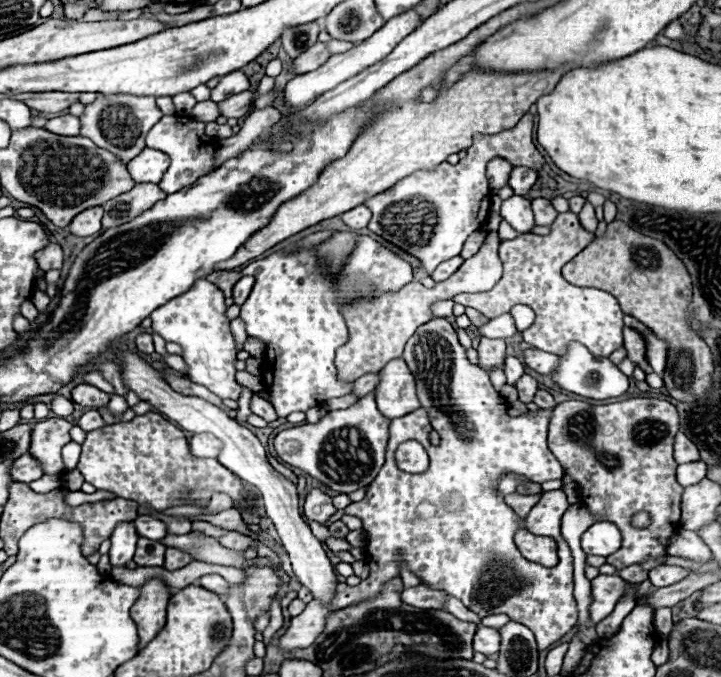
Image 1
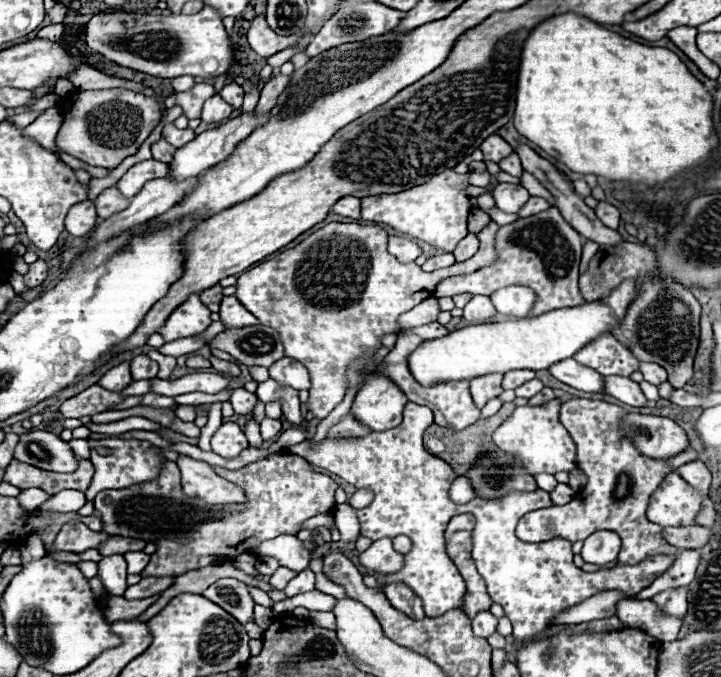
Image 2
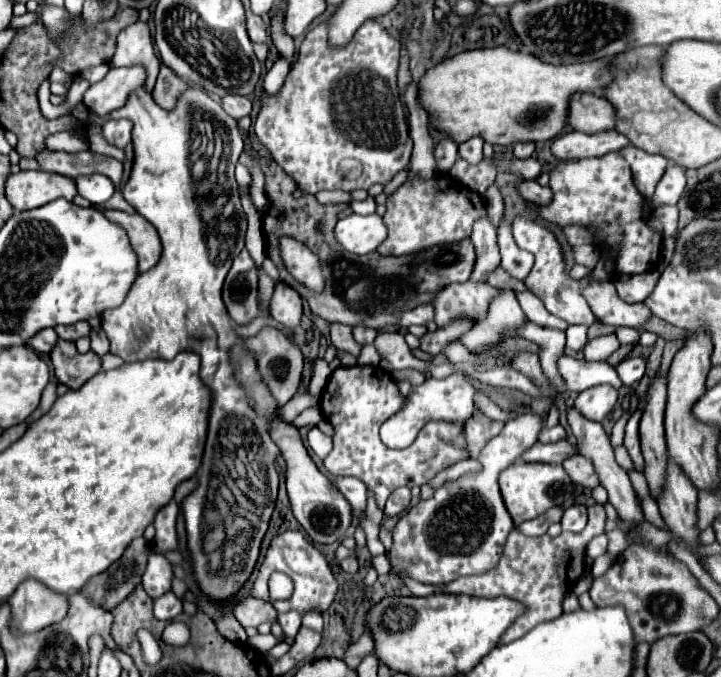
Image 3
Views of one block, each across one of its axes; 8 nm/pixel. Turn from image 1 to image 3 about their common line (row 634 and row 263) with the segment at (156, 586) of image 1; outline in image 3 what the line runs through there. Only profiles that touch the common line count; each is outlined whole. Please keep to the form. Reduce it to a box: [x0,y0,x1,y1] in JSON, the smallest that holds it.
[104,210,162,270]

